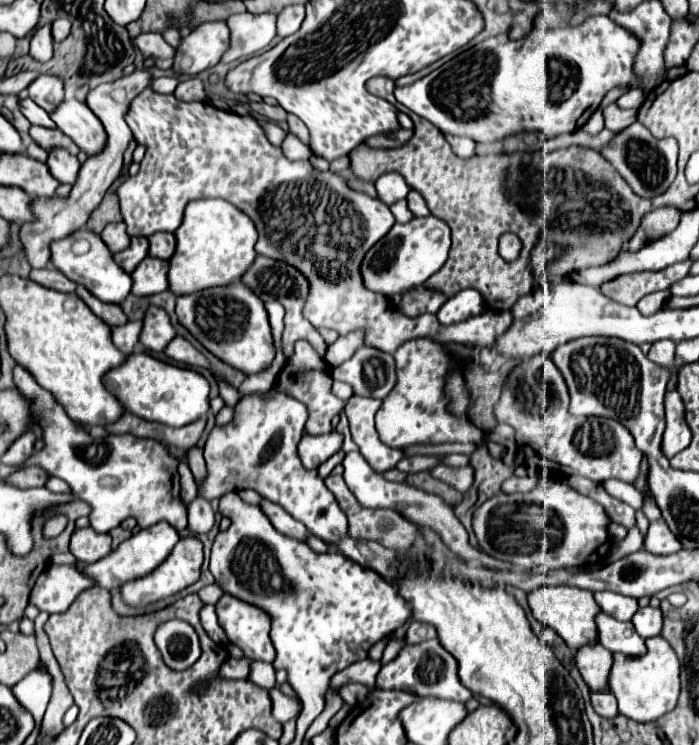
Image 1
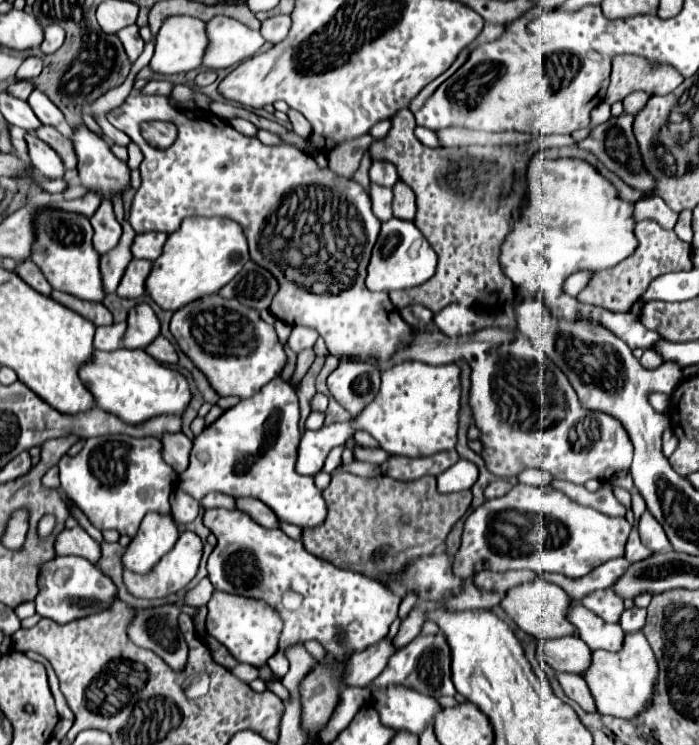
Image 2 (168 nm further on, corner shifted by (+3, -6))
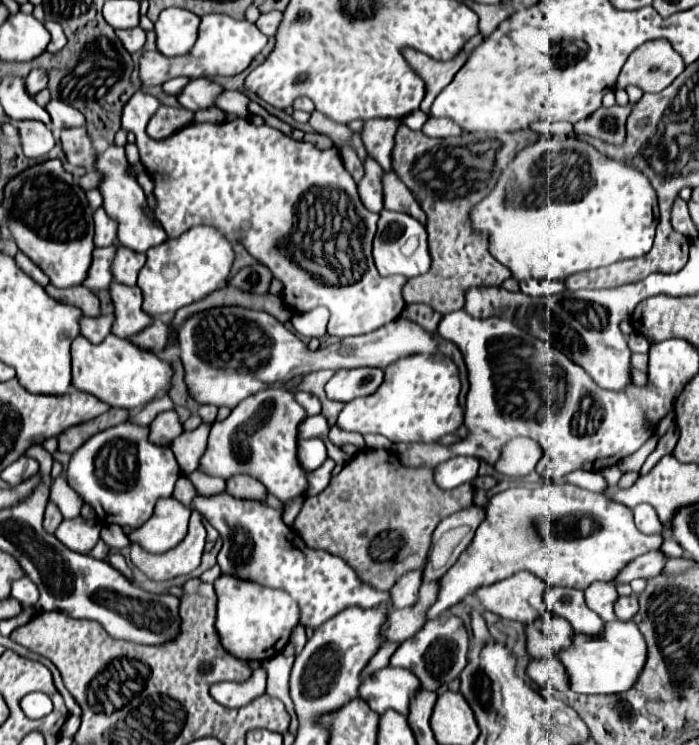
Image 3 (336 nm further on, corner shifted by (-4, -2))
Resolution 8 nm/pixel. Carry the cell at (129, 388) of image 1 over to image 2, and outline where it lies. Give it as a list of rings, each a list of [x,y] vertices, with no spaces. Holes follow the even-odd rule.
[[[115,349],[115,351],[93,351],[89,363],[79,367],[79,379],[85,383],[89,393],[95,399],[95,405],[115,413],[119,419],[127,423],[143,423],[155,415],[163,413],[177,413],[181,415],[183,409],[191,401],[187,379],[157,363],[147,355],[143,349]]]

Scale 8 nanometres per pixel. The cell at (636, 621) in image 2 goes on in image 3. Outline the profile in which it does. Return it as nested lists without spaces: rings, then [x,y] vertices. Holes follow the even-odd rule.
[[[630,595],[630,597],[620,597],[614,605],[614,611],[616,611],[616,617],[620,621],[630,621],[634,619],[634,615],[638,613],[638,597]]]

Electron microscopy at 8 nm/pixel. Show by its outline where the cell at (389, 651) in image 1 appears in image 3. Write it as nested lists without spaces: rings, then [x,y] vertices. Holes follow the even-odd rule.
[[[544,483],[538,487],[512,487],[496,493],[488,507],[486,517],[476,529],[474,541],[458,557],[458,561],[440,579],[438,599],[426,611],[426,619],[436,619],[464,597],[472,595],[482,585],[492,585],[518,571],[530,571],[542,577],[548,585],[586,589],[594,581],[612,581],[616,573],[638,555],[644,555],[662,545],[662,535],[642,535],[634,525],[634,513],[630,507],[620,507],[600,493],[590,493],[570,483]]]

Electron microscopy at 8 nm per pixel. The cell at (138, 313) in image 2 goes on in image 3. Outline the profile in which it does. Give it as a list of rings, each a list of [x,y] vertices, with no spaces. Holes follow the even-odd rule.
[[[122,283],[110,285],[110,295],[114,301],[114,327],[112,333],[124,339],[132,339],[138,331],[146,329],[152,323],[152,317],[142,309],[142,291],[140,287],[126,287]]]

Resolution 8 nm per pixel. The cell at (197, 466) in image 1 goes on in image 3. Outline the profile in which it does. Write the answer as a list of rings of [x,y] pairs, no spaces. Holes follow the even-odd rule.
[[[164,411],[154,419],[154,423],[150,423],[150,441],[154,445],[168,447],[182,433],[184,433],[184,427],[178,421],[176,411]]]

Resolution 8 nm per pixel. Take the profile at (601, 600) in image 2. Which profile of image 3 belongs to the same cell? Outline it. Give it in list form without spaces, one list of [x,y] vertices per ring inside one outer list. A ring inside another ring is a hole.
[[[592,583],[586,591],[586,603],[592,611],[596,611],[604,621],[614,621],[614,599],[618,599],[618,591],[612,583]]]

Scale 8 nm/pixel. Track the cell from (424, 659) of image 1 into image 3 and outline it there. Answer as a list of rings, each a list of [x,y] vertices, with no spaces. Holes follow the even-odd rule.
[[[444,613],[438,619],[428,621],[414,637],[400,643],[390,657],[390,667],[410,669],[422,681],[426,691],[436,691],[440,685],[448,685],[460,675],[460,671],[466,667],[466,651],[468,633],[462,629],[462,621],[452,613]]]

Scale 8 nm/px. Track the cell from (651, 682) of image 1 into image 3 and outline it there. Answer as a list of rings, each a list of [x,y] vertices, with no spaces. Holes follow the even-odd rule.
[[[612,621],[606,623],[606,629],[600,637],[574,635],[574,645],[568,651],[562,651],[560,661],[564,663],[570,685],[576,693],[584,695],[614,695],[624,693],[634,687],[634,681],[646,665],[646,639],[638,631],[634,621]]]

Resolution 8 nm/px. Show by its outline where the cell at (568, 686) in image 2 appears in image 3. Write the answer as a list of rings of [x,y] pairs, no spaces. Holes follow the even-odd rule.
[[[532,659],[528,665],[528,675],[542,687],[570,691],[570,677],[566,675],[566,667],[562,667],[558,659]]]

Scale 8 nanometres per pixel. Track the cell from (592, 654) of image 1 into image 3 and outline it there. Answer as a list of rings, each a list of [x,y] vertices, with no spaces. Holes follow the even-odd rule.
[[[550,613],[548,617],[542,617],[526,627],[528,635],[528,653],[534,659],[550,659],[558,657],[560,651],[568,649],[572,645],[574,629],[566,619],[556,617]]]

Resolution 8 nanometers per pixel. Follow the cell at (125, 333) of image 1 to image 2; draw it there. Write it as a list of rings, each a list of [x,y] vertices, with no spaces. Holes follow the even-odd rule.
[[[113,323],[113,325],[107,325],[107,327],[97,327],[93,347],[99,349],[99,351],[115,351],[115,349],[119,349],[125,329],[127,329],[125,323]]]

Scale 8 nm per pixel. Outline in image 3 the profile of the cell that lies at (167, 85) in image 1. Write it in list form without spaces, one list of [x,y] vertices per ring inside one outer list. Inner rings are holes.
[[[222,91],[216,99],[214,105],[220,107],[226,113],[236,113],[238,117],[248,117],[248,97],[240,91]]]

